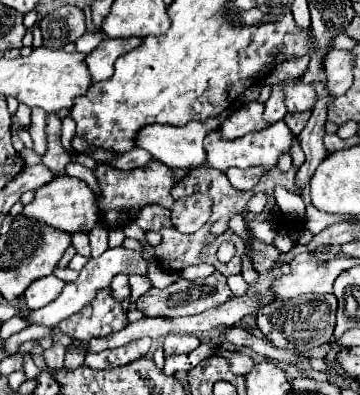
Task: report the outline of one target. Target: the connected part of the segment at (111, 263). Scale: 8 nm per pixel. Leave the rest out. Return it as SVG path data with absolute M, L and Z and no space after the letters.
M117 246L117 248L109 248L105 250L99 258L91 258L89 264L81 270L79 278L75 282L69 282L65 284L63 292L57 296L55 302L43 306L41 310L33 310L33 312L27 312L25 318L29 320L29 324L43 324L43 326L57 326L61 320L69 318L71 314L79 312L87 302L93 300L93 294L101 288L107 288L113 280L115 274L147 274L147 262L143 260L143 256L131 256L131 250L125 248L125 246Z

